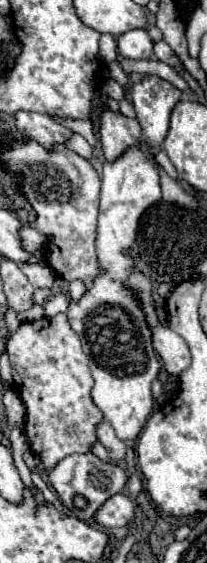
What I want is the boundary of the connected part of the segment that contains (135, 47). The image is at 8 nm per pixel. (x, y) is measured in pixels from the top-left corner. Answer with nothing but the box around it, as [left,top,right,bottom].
[117,30,153,60]

